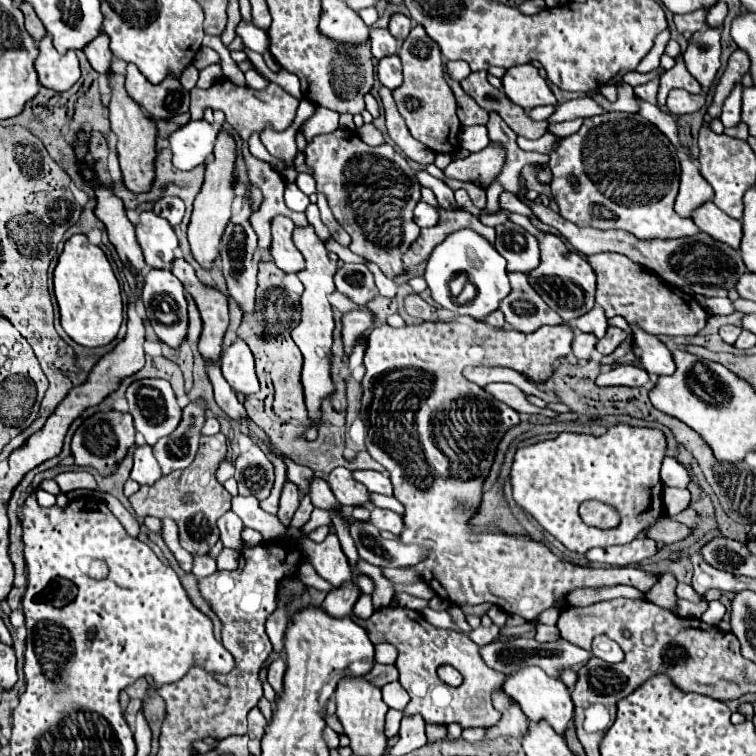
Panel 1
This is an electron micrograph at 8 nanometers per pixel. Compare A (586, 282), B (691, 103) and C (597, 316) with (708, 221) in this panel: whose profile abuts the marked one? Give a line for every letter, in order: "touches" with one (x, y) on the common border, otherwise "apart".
A: apart
B: apart
C: apart

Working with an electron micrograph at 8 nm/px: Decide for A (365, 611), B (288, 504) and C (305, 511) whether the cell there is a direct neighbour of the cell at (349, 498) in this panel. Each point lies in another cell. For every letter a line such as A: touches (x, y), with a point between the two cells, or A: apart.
A: apart
B: apart
C: apart

